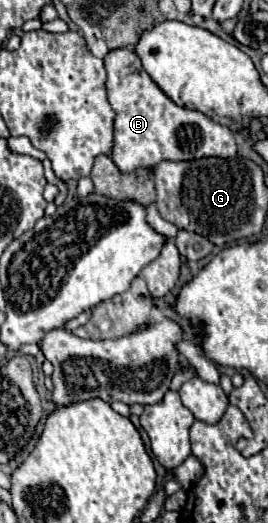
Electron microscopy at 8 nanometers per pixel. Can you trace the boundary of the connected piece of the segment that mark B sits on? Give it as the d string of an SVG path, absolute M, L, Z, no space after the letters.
M114 49L104 57L108 79L108 101L116 111L112 159L120 171L130 173L138 167L156 167L160 161L190 161L200 157L234 157L234 133L204 113L176 105L142 69L138 55L130 49Z

